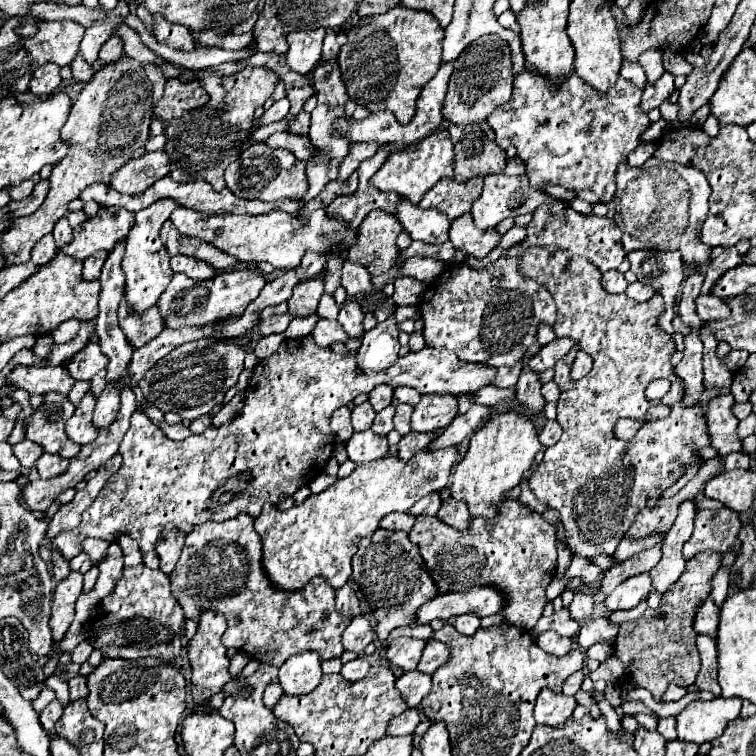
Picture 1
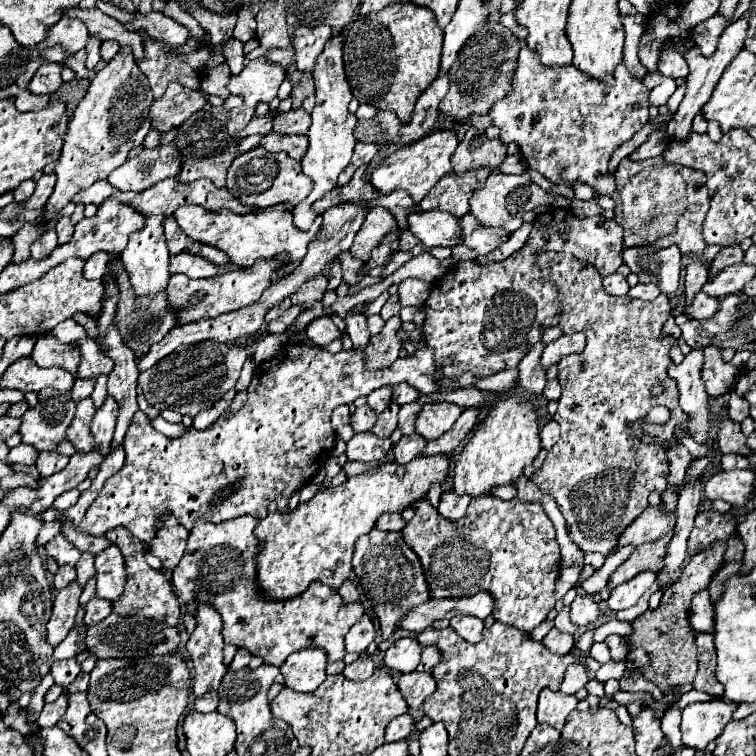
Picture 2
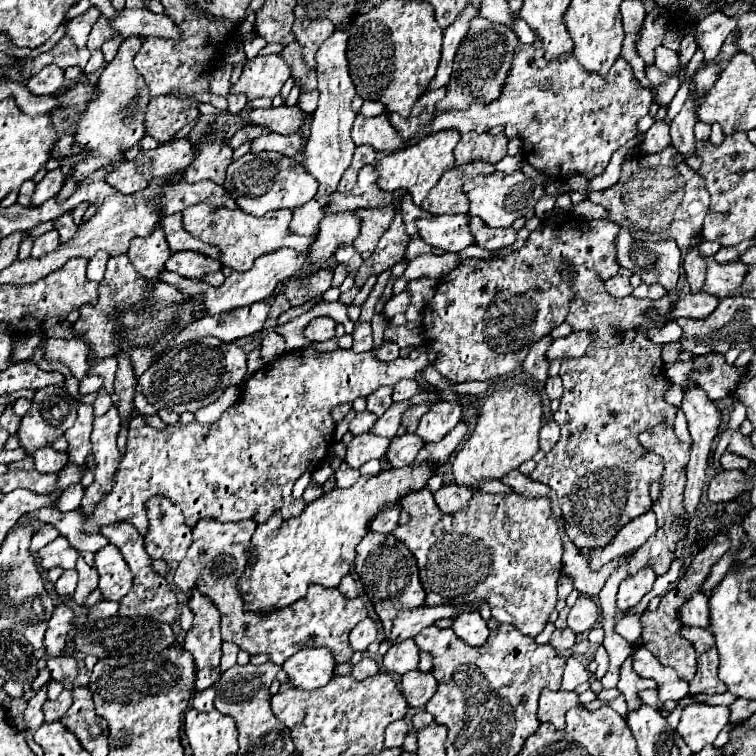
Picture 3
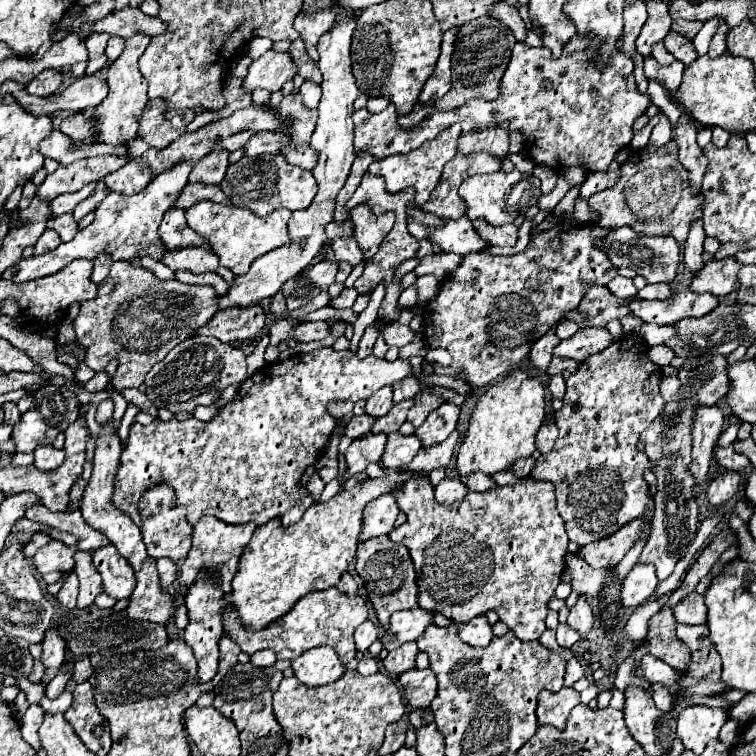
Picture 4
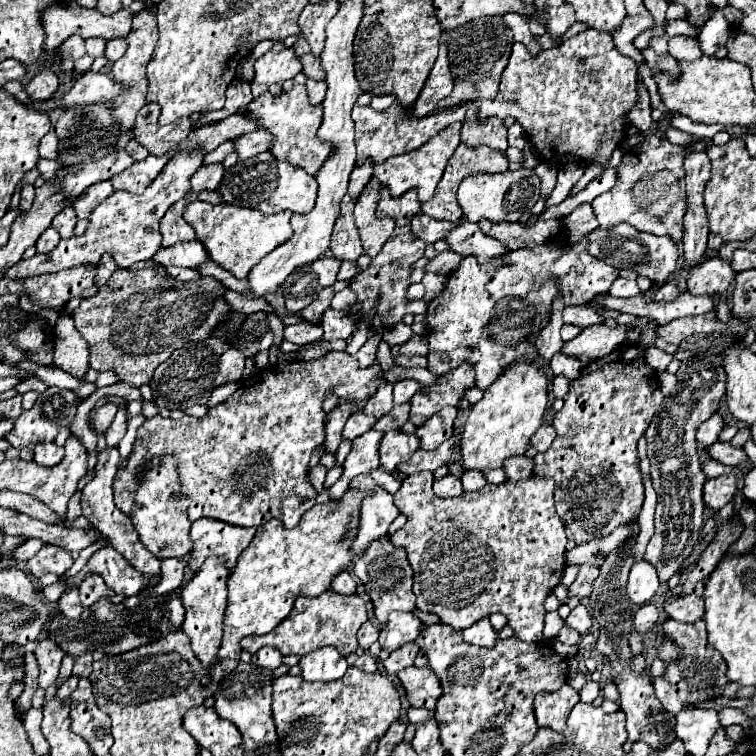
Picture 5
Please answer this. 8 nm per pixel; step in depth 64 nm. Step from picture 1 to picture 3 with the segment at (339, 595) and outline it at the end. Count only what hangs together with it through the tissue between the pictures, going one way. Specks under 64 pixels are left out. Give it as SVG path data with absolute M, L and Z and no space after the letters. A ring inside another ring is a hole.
M346 574L346 576L342 578L338 590L340 590L346 598L356 598L356 596L358 596L358 592L356 592L356 582L354 582L354 578L352 578L350 574Z

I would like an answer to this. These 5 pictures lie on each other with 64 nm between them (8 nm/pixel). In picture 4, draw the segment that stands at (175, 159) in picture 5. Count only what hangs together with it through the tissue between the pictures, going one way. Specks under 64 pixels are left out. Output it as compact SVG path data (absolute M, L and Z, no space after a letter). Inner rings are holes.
M180 162L178 166L170 168L162 176L158 176L154 182L150 182L146 186L146 190L142 190L142 192L138 192L134 196L126 196L122 192L110 192L102 200L102 204L94 210L94 214L96 214L94 222L90 226L86 226L84 230L80 230L70 242L62 242L56 250L52 250L48 254L18 260L14 266L10 266L2 274L2 278L12 280L12 282L36 280L36 278L60 272L72 260L78 260L78 258L94 260L100 252L108 252L112 256L112 260L124 260L124 262L136 260L138 252L142 248L148 248L150 244L154 244L154 242L160 240L160 236L158 236L158 224L160 224L164 212L174 206L174 202L178 200L180 192L188 184L188 174L192 172L194 164L196 162Z

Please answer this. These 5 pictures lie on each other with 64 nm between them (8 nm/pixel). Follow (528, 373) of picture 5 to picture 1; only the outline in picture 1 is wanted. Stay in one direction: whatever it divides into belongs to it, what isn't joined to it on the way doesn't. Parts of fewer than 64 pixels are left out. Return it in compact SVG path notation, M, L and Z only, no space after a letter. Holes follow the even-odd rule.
M514 408L494 414L486 424L482 424L470 438L468 452L458 462L452 478L452 498L468 502L472 516L494 518L498 502L504 500L504 492L518 486L522 474L532 466L536 454L542 450L538 432L532 420Z

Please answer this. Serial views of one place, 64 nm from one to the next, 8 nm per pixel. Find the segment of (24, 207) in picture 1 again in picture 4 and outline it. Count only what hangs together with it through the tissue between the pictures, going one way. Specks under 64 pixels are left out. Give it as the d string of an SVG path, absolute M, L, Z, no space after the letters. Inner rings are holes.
M96 156L82 158L68 166L60 166L56 172L48 174L44 184L38 188L38 198L54 200L66 192L78 192L90 182L104 180L110 172L116 172L128 162L124 156Z

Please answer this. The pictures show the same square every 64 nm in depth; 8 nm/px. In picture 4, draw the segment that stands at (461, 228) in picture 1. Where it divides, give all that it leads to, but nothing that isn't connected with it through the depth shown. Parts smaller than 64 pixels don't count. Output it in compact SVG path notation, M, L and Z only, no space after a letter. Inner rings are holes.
M478 218L478 220L474 220L474 228L486 242L490 242L494 246L514 246L518 240L518 226L514 226L514 224L490 226L490 224L486 224L486 220Z

